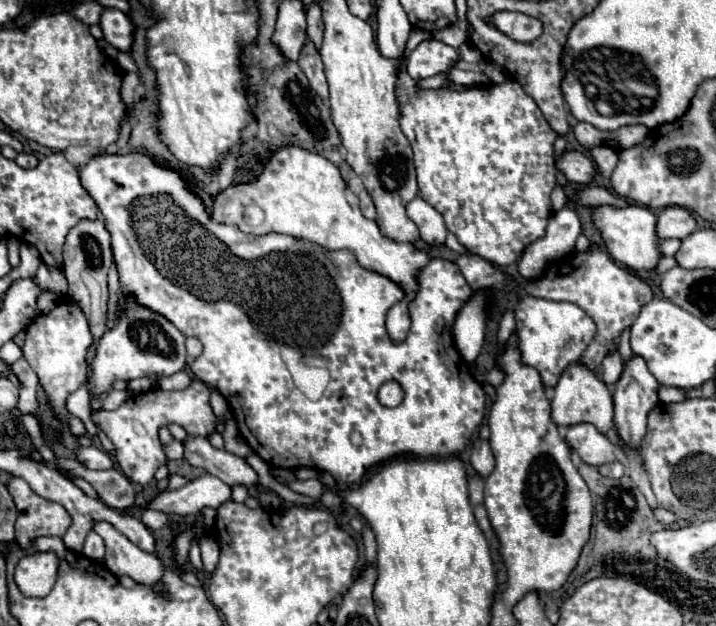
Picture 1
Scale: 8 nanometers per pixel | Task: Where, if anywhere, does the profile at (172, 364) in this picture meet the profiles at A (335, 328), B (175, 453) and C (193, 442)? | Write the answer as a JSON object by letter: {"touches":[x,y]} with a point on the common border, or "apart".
{"A":{"touches":[155,311]},"B":"apart","C":"apart"}

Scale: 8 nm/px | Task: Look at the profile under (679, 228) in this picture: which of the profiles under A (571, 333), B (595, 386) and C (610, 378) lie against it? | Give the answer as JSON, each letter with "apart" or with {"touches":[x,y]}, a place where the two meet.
{"A":"apart","B":"apart","C":"apart"}

